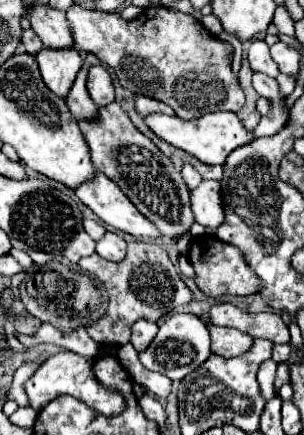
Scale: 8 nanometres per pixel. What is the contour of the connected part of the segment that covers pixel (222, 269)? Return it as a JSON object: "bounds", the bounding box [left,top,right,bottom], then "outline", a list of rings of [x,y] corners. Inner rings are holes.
{"bounds":[188,236,262,298],"outline":[[[196,236],[188,248],[188,260],[196,270],[196,286],[212,298],[220,298],[224,294],[258,294],[262,290],[262,280],[252,272],[244,254],[234,244],[222,242],[214,236]]]}

